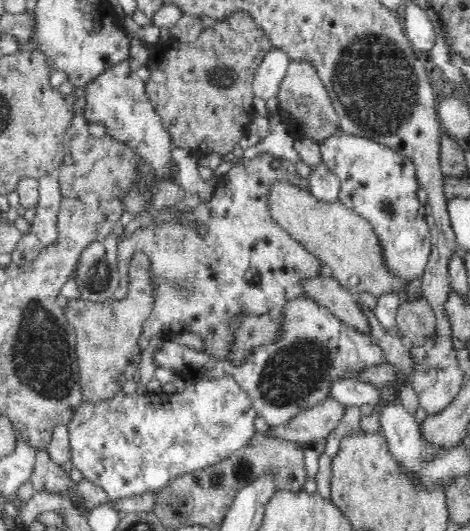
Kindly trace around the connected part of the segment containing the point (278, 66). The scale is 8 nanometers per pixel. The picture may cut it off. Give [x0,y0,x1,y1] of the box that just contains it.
[253,48,291,101]

